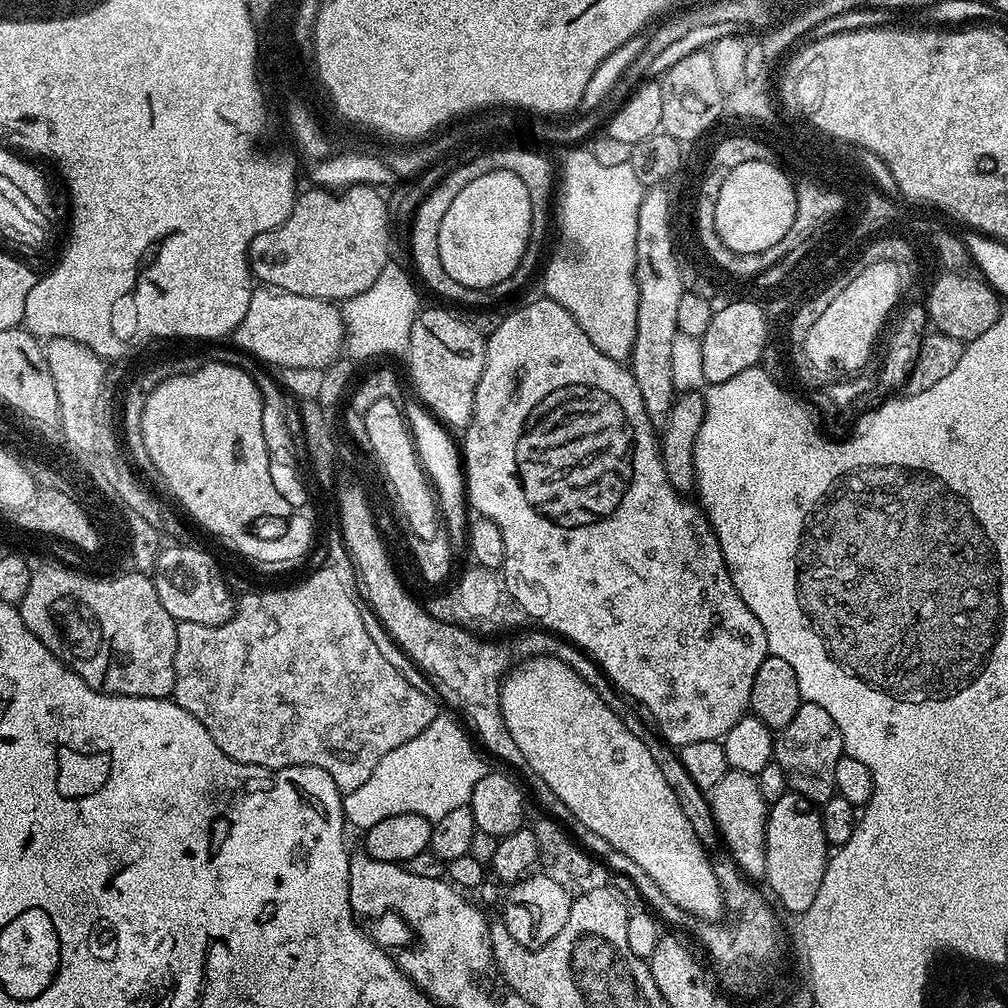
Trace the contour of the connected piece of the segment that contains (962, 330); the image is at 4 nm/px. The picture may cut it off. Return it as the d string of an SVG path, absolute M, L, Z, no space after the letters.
M945 271L941 275L933 282L928 298L926 297L927 319L931 327L961 342L978 338L978 334L990 330L1002 307L1002 300L996 289L976 274L970 276L971 274L964 272Z

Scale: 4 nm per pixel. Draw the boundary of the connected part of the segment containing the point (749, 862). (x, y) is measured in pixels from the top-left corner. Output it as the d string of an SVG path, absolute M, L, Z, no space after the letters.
M729 770L726 778L714 786L710 803L719 839L723 846L725 844L728 847L725 848L727 855L732 857L735 867L749 878L763 877L766 870L766 830L770 806L762 798L762 790L758 790L756 777Z

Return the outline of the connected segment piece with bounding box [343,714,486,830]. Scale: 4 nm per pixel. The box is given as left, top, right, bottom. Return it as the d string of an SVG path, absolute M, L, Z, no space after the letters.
M438 714L422 734L390 750L374 766L374 774L358 790L343 797L345 821L351 827L353 824L359 830L367 830L374 822L382 822L382 818L394 814L418 814L435 822L442 814L465 807L471 801L474 786L484 777L486 765L473 737L460 729L461 721L457 720Z

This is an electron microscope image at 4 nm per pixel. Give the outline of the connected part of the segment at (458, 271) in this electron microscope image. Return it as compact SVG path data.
M494 170L474 178L454 197L438 230L438 254L454 282L467 288L490 289L514 274L530 237L531 206L526 182L518 174Z

